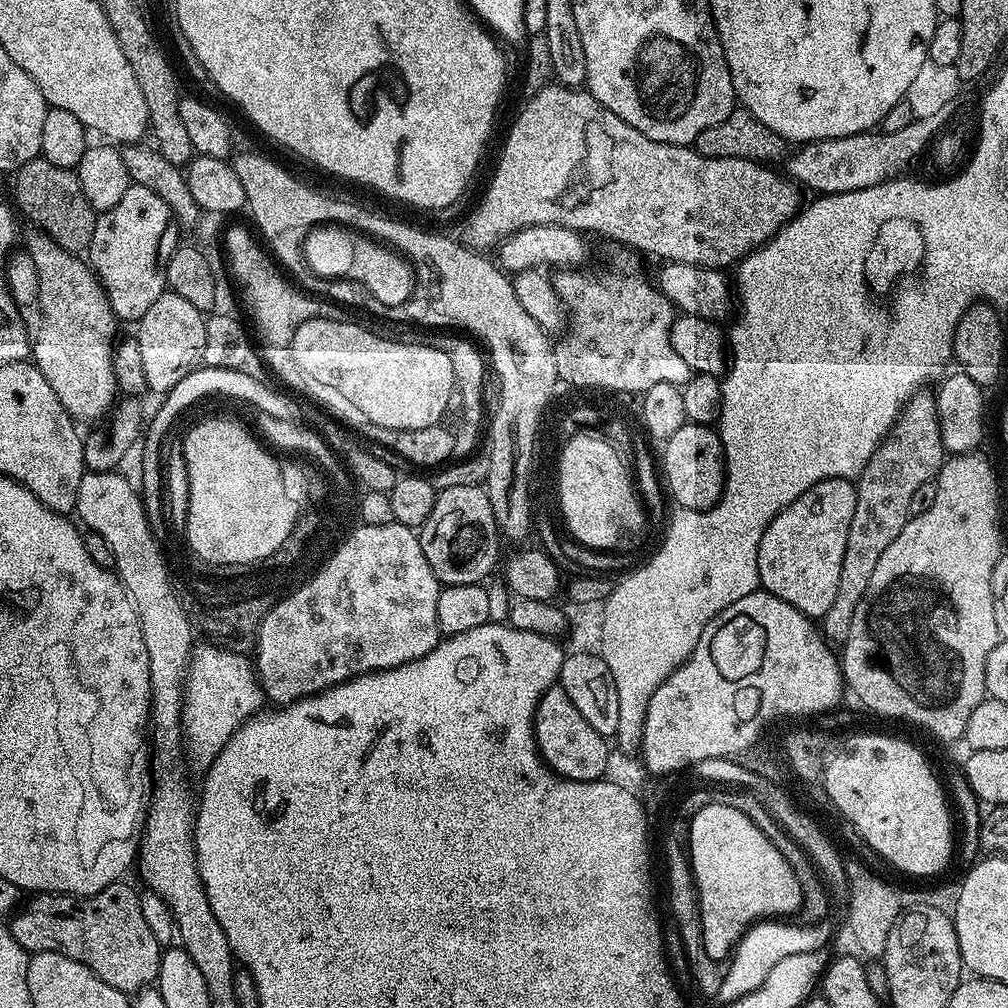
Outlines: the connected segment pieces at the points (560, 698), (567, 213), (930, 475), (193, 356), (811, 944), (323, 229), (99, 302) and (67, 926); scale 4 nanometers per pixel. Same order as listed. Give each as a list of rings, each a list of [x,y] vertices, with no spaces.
[[[553,686],[542,694],[536,707],[536,717],[532,723],[536,735],[536,749],[540,752],[540,759],[552,769],[553,772],[564,776],[567,780],[581,782],[596,782],[601,779],[604,771],[610,768],[609,741],[574,707],[574,702],[559,686]]]
[[[555,82],[548,84],[542,90],[531,93],[527,97],[524,109],[516,116],[516,121],[512,124],[512,129],[508,132],[508,137],[504,140],[504,149],[500,152],[500,161],[496,164],[496,173],[492,176],[492,181],[488,184],[488,189],[484,192],[484,197],[480,200],[480,205],[472,212],[472,217],[468,220],[467,243],[476,250],[495,249],[504,243],[508,237],[514,233],[522,231],[524,228],[542,226],[543,224],[561,224],[563,228],[572,228],[575,232],[591,234],[597,232],[600,236],[605,236],[608,240],[613,240],[616,244],[625,244],[625,249],[635,250],[637,253],[653,252],[657,256],[657,261],[673,264],[674,262],[686,262],[687,264],[697,264],[703,268],[727,269],[737,262],[749,256],[755,248],[761,248],[765,242],[771,240],[776,235],[776,231],[788,220],[793,220],[796,213],[802,207],[800,200],[801,185],[787,175],[779,176],[776,170],[763,164],[757,164],[754,160],[746,158],[710,158],[697,152],[695,147],[686,144],[667,144],[666,142],[654,142],[654,138],[646,138],[634,126],[622,122],[618,114],[610,114],[602,102],[598,102],[586,90],[580,88],[566,88],[563,84]]]
[[[928,390],[915,392],[900,411],[900,416],[896,420],[896,425],[892,427],[892,431],[876,447],[876,452],[870,458],[864,473],[855,481],[854,518],[850,522],[850,534],[846,534],[846,554],[842,554],[842,570],[838,577],[837,593],[833,605],[820,618],[821,633],[829,643],[842,644],[849,636],[854,611],[858,608],[862,595],[866,594],[866,586],[870,586],[870,578],[875,568],[878,567],[878,561],[882,559],[882,553],[888,549],[890,542],[894,542],[894,538],[898,538],[898,534],[902,534],[902,526],[906,526],[910,518],[910,494],[914,494],[914,490],[918,490],[922,482],[935,480],[945,459],[946,453],[940,437],[940,415],[936,409],[936,397]]]
[[[165,290],[146,310],[146,314],[135,325],[134,338],[142,350],[142,367],[146,370],[146,382],[148,392],[160,392],[167,394],[186,378],[186,374],[196,371],[204,362],[204,351],[206,350],[206,326],[205,313],[199,312],[186,298],[178,298],[170,290]]]
[[[769,918],[763,922],[757,922],[745,932],[744,937],[736,945],[729,963],[729,973],[722,981],[722,988],[715,999],[721,1005],[727,1006],[734,1003],[751,991],[756,991],[762,982],[766,981],[766,974],[770,973],[782,958],[792,954],[806,954],[825,947],[832,936],[831,923],[821,922],[810,924],[799,922],[781,922],[776,918]]]
[[[316,225],[301,246],[302,260],[324,278],[346,278],[360,284],[378,303],[396,308],[410,301],[416,284],[415,268],[408,258],[381,241],[344,225]]]
[[[32,230],[24,244],[36,271],[36,300],[40,303],[40,325],[34,328],[31,337],[31,363],[50,382],[50,390],[58,394],[58,402],[62,402],[73,420],[99,421],[107,417],[118,399],[112,365],[118,327],[116,315],[100,279],[79,255],[59,248],[39,230]]]
[[[125,882],[106,886],[93,896],[61,896],[59,892],[42,892],[31,897],[32,900],[12,913],[10,927],[12,937],[24,947],[24,951],[57,952],[82,962],[91,972],[98,974],[106,986],[114,986],[119,992],[135,994],[143,988],[155,985],[160,975],[160,957],[162,947],[144,908],[140,905],[140,896]]]

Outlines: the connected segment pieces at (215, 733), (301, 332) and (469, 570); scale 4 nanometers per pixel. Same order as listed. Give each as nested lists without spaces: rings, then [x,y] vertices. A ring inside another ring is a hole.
[[[204,642],[206,644],[197,643],[192,650],[192,658],[188,661],[188,672],[184,676],[184,705],[182,706],[182,718],[180,719],[180,726],[182,729],[182,752],[186,757],[186,764],[193,773],[203,774],[208,771],[208,767],[214,762],[214,758],[218,758],[218,754],[222,754],[222,746],[226,746],[226,742],[230,742],[230,738],[235,734],[245,722],[248,721],[249,716],[256,715],[265,707],[266,697],[264,690],[260,686],[259,679],[256,674],[253,661],[245,654],[232,652],[230,649],[221,648],[213,642]]]
[[[315,316],[312,320],[302,322],[302,326],[298,326],[298,330],[294,330],[294,342],[292,343],[294,350],[294,362],[298,362],[301,373],[305,377],[308,376],[316,384],[321,384],[321,389],[327,390],[328,388],[340,388],[340,393],[343,396],[348,396],[348,400],[352,404],[357,404],[364,412],[364,422],[373,424],[374,426],[386,426],[394,430],[422,430],[429,428],[435,424],[440,424],[443,421],[444,411],[448,408],[448,403],[453,403],[454,393],[456,390],[456,375],[454,374],[454,367],[450,366],[450,360],[446,354],[441,350],[434,350],[426,345],[403,345],[400,342],[390,342],[385,339],[375,337],[374,334],[368,334],[365,330],[360,328],[359,323],[344,324],[342,322],[334,322],[327,320],[321,316]]]
[[[450,486],[439,489],[436,493],[434,510],[430,510],[430,518],[426,518],[426,522],[418,529],[418,535],[422,554],[426,554],[426,562],[430,562],[430,570],[434,570],[441,585],[478,584],[487,581],[487,576],[496,568],[502,536],[496,527],[488,493],[481,486]]]

